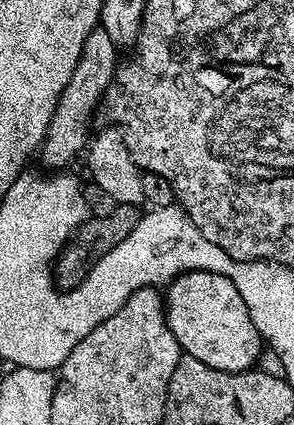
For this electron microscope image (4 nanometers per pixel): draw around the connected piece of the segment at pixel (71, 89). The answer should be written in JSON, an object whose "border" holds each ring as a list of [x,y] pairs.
{"border":[[[101,25],[88,33],[88,41],[84,41],[84,49],[80,53],[80,61],[76,61],[76,69],[72,69],[72,77],[60,93],[60,101],[52,113],[52,121],[46,130],[46,140],[42,142],[40,156],[50,169],[66,169],[74,158],[81,156],[87,150],[88,140],[91,138],[90,118],[94,110],[99,110],[110,82],[114,80],[114,73],[120,62],[120,49],[115,46],[112,37]]]}

